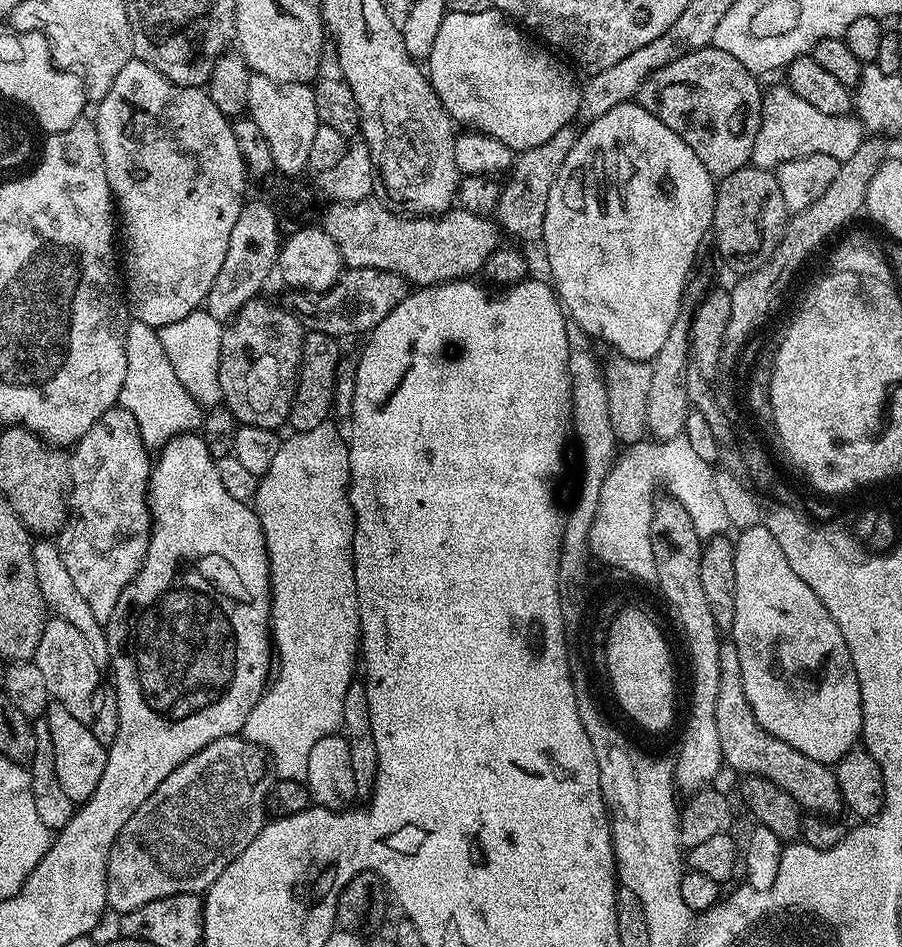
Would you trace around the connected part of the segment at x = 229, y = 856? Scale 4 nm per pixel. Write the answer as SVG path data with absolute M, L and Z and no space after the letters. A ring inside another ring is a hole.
M240 734L218 738L210 742L210 746L198 750L194 758L182 762L182 766L171 772L158 790L138 806L134 818L122 826L108 859L108 908L123 914L158 898L207 892L218 874L222 874L222 870L226 870L226 866L230 866L263 830L269 815L268 796L273 783L274 769L268 751Z

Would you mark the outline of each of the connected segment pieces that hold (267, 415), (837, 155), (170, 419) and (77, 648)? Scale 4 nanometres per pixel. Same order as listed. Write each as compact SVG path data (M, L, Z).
M253 302L242 306L242 310L237 316L233 316L230 323L223 329L222 344L221 344L221 360L218 366L218 382L221 386L221 394L223 396L223 403L232 411L234 418L241 425L249 424L250 426L262 426L263 428L271 428L273 430L279 429L279 424L282 425L287 421L290 410L292 409L292 399L296 393L296 378L298 369L300 367L300 356L304 352L304 337L306 335L305 329L302 327L299 320L288 311L287 308L276 304L260 304L261 302Z
M780 82L763 93L762 114L758 134L754 138L754 150L750 161L753 168L775 170L782 162L802 158L810 154L830 154L830 158L843 161L851 158L854 150L866 138L866 129L855 115L835 116L822 114L810 102L805 102L788 88L787 83Z
M131 319L126 340L126 379L120 391L119 405L134 414L143 442L158 450L174 437L197 431L203 425L203 407L189 394L178 380L158 330L138 319Z
M52 618L45 623L34 662L38 670L42 670L46 690L55 703L66 706L66 710L70 710L70 714L79 720L91 717L96 691L102 686L102 670L94 662L90 646L86 646L86 638L82 638L82 634L78 634L70 622Z

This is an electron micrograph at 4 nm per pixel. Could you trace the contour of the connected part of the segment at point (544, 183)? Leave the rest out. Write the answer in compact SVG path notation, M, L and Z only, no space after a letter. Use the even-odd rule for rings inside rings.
M573 125L558 130L553 137L548 138L539 146L534 146L526 152L521 152L513 161L510 170L512 178L501 187L499 204L495 217L501 229L528 242L539 241L544 234L546 206L549 205L549 194L556 181L565 158L569 156L578 135Z

